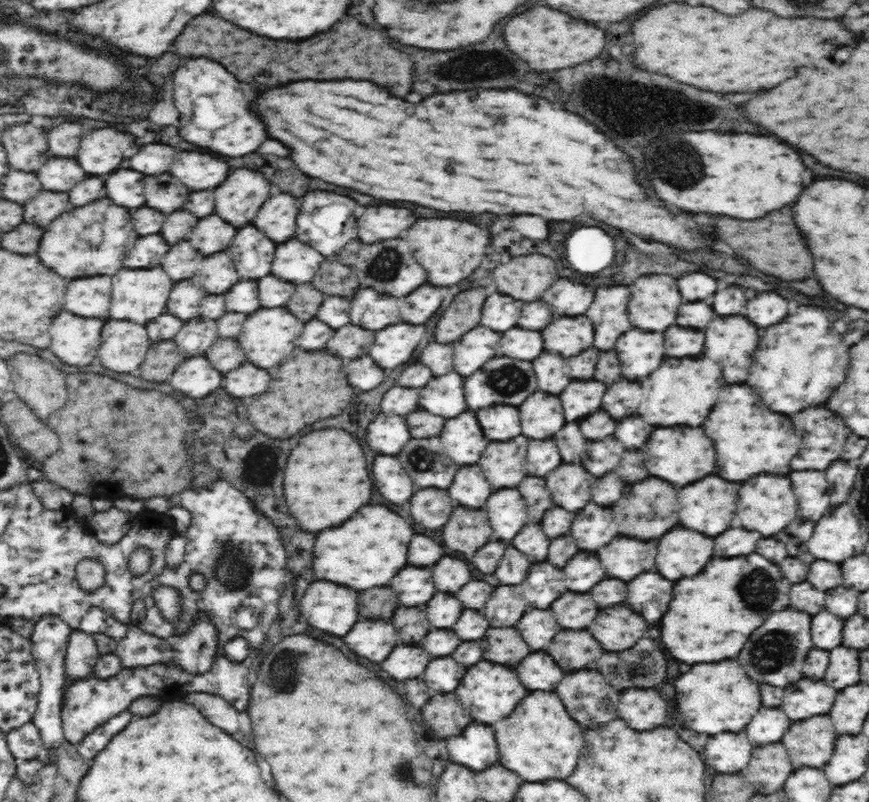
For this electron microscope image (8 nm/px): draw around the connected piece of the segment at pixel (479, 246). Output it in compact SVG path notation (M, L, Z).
M424 218L418 220L404 236L418 260L426 270L428 280L434 286L452 286L468 278L482 262L484 250L490 244L490 234L470 222L452 220L452 218Z

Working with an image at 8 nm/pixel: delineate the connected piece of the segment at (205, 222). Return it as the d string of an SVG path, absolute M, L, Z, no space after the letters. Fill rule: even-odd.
M216 214L202 218L190 232L190 242L196 250L200 250L204 256L222 252L232 244L232 238L236 234L236 228L232 224L220 220Z

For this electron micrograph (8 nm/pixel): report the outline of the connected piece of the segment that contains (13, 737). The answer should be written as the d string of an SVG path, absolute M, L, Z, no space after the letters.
M33 722L8 731L5 737L10 753L18 762L36 759L43 750L39 728Z

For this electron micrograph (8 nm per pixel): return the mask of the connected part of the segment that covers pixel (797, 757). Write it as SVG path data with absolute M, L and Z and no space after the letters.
M828 716L800 720L784 734L782 744L796 768L822 768L834 752L836 730Z

